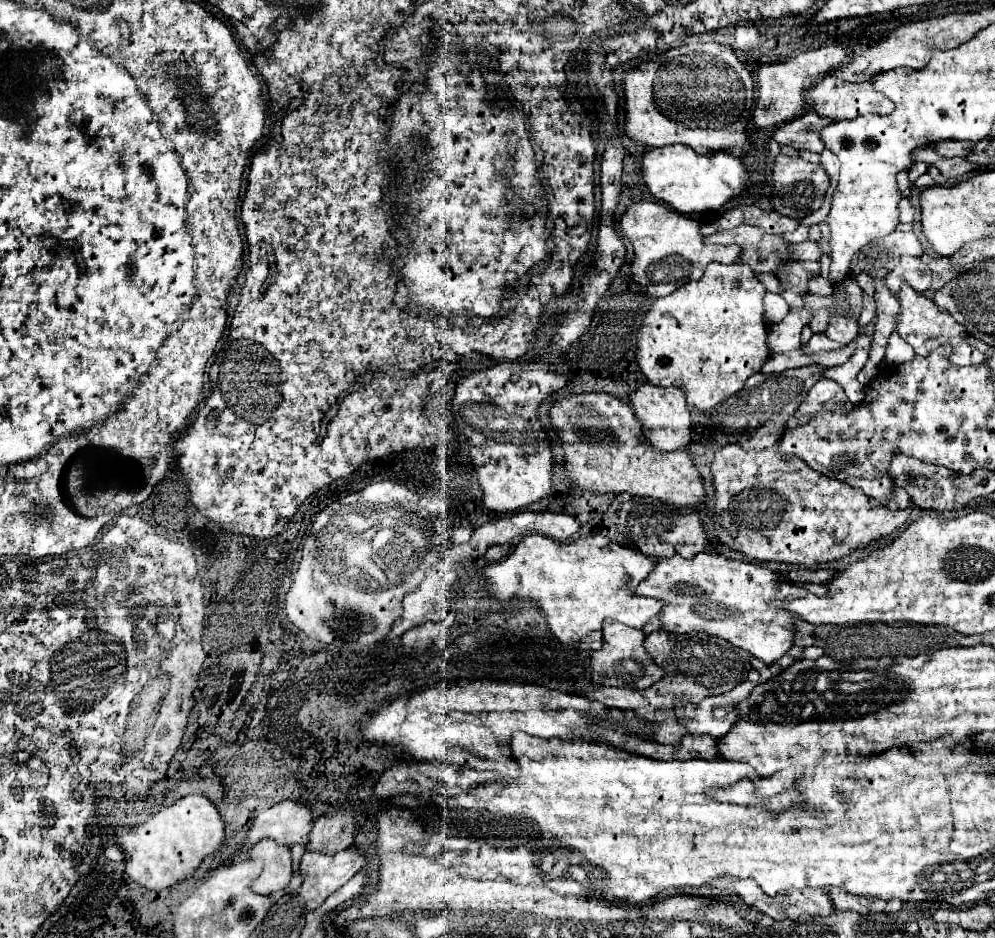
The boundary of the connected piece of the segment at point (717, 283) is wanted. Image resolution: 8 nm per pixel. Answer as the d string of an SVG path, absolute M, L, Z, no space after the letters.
M712 262L706 266L700 280L690 280L682 284L674 294L658 298L644 318L644 324L638 332L638 356L636 362L650 384L654 386L676 386L686 392L688 404L698 410L710 410L726 398L742 390L748 376L760 372L762 364L768 358L766 346L766 320L764 320L764 300L766 286L758 280L756 272L744 264L718 264Z

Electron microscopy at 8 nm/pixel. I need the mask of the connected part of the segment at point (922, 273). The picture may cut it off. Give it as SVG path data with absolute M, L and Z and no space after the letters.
M905 256L885 280L886 286L893 294L900 291L902 283L912 286L915 290L926 290L931 287L932 273L920 258Z

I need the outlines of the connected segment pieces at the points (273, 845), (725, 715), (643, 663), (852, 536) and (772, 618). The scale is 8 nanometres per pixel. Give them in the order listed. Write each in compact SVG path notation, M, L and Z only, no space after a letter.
M266 838L252 846L250 858L264 860L264 870L260 878L254 882L254 892L272 894L276 890L284 890L290 884L292 878L290 846Z
M744 682L738 688L720 694L708 696L702 704L678 704L676 716L678 722L688 728L690 734L710 734L710 736L724 736L732 724L740 718L738 706L742 700L748 700L750 692L756 688L754 682Z
M604 620L604 644L600 650L592 652L592 678L600 678L608 686L628 686L628 688L650 688L652 682L664 678L664 670L654 662L654 658L644 648L646 632L630 628L616 620Z
M726 444L716 452L712 462L712 476L716 488L714 534L730 548L762 562L786 562L804 568L816 568L826 562L846 558L854 550L868 546L884 546L910 518L912 510L892 512L886 506L870 506L866 494L848 488L836 478L814 472L804 460L796 456L782 456L772 450L742 450L738 444Z
M698 554L690 560L682 556L672 556L672 558L662 558L650 572L650 576L636 588L638 596L650 596L656 600L664 602L664 608L660 612L662 628L666 632L702 632L702 634L712 634L728 640L730 644L748 650L752 656L762 660L764 664L774 664L778 662L792 646L794 646L794 636L796 636L796 618L782 608L776 608L768 604L768 600L794 600L806 596L812 588L808 584L792 584L786 578L778 576L774 570L758 564L758 562L748 562L748 560L730 560L720 554Z

